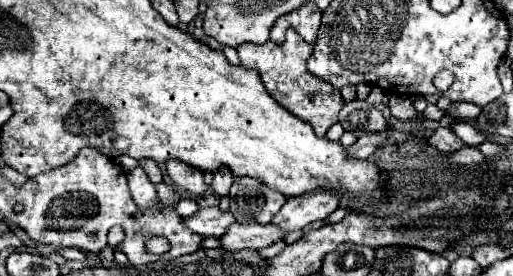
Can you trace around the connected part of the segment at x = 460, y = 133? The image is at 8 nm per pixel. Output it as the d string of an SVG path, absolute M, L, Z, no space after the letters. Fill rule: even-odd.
M456 122L452 131L468 146L477 146L488 139L470 122Z

